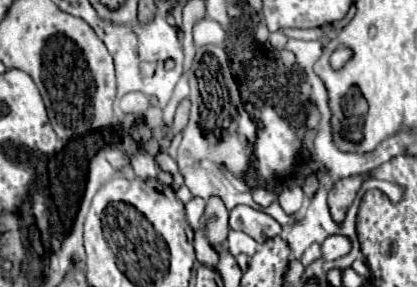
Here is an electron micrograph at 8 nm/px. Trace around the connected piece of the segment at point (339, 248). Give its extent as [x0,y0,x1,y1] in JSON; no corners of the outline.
[320,235,350,261]

